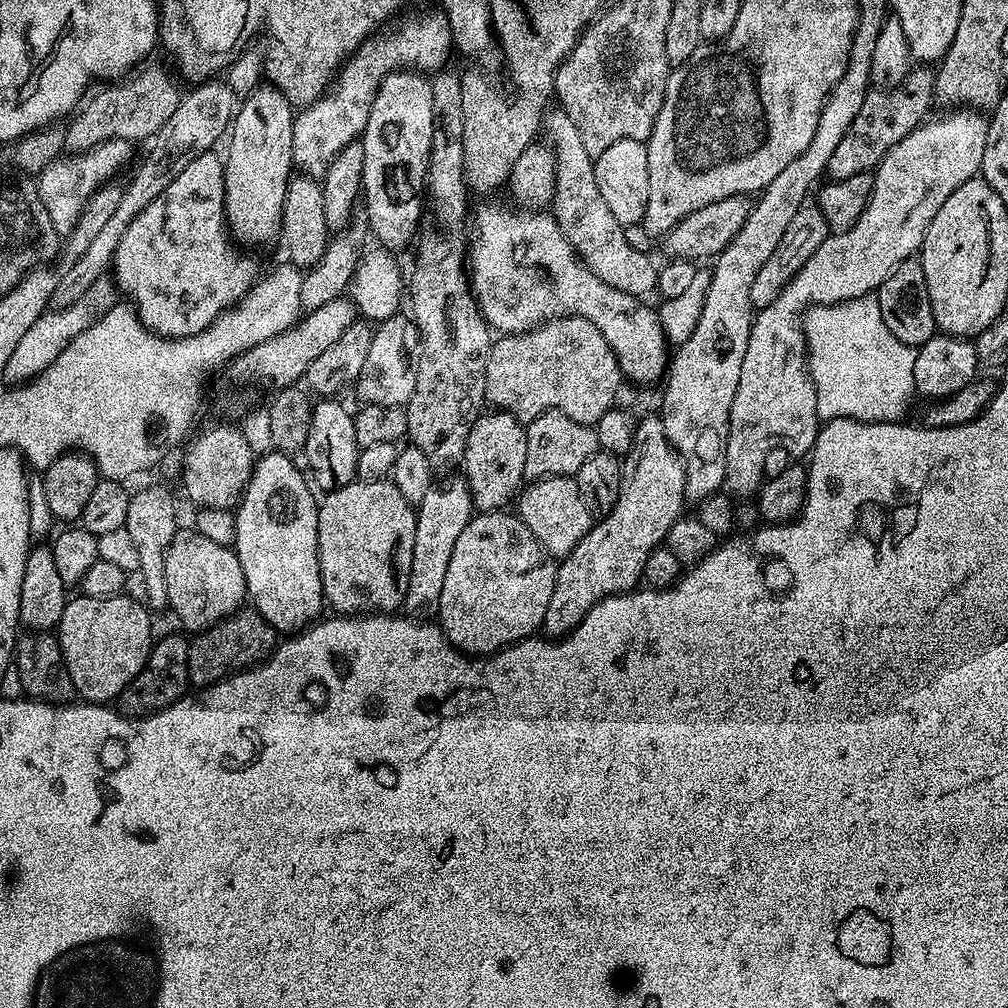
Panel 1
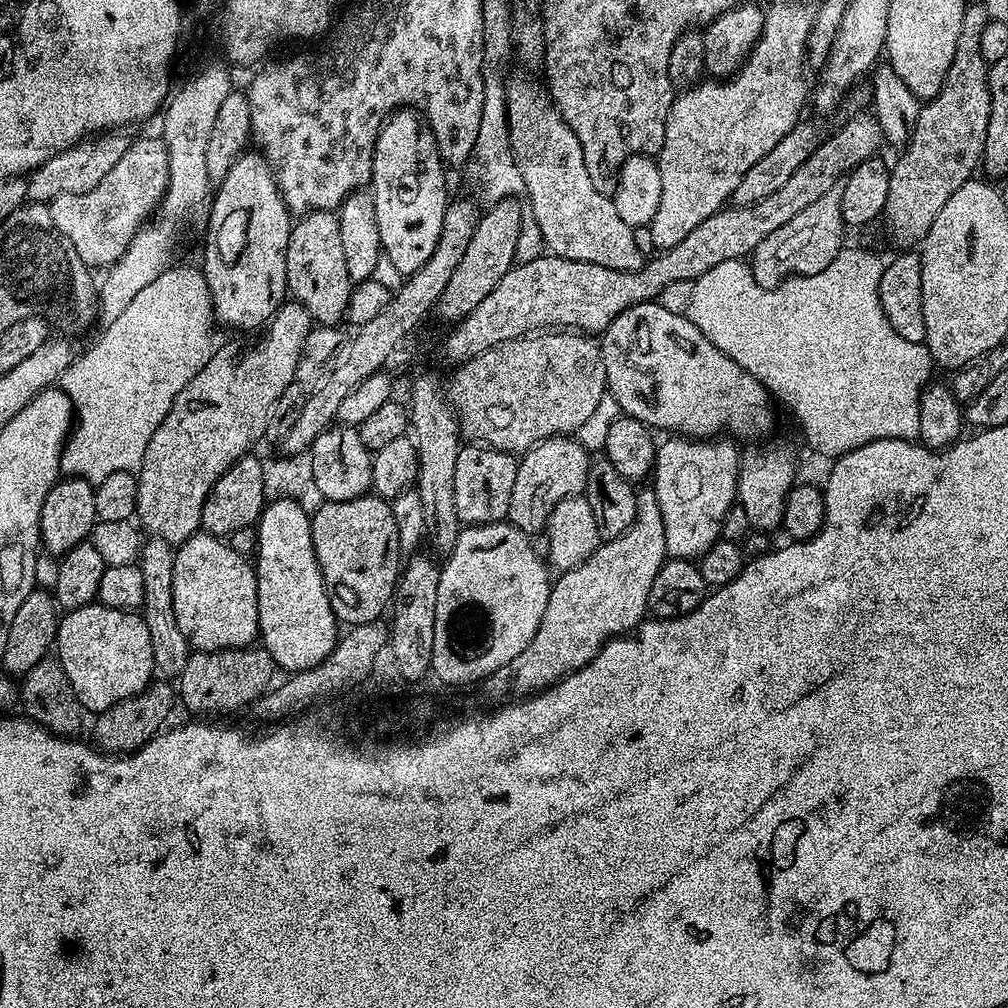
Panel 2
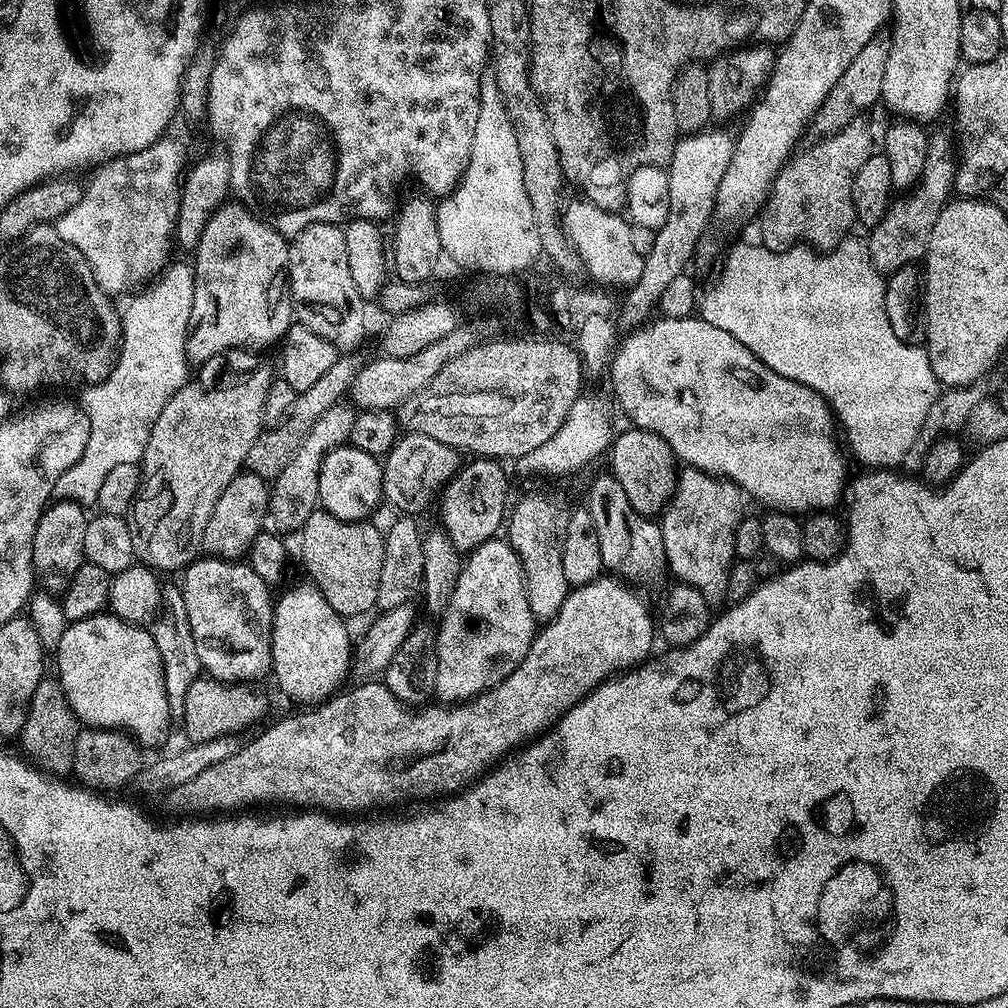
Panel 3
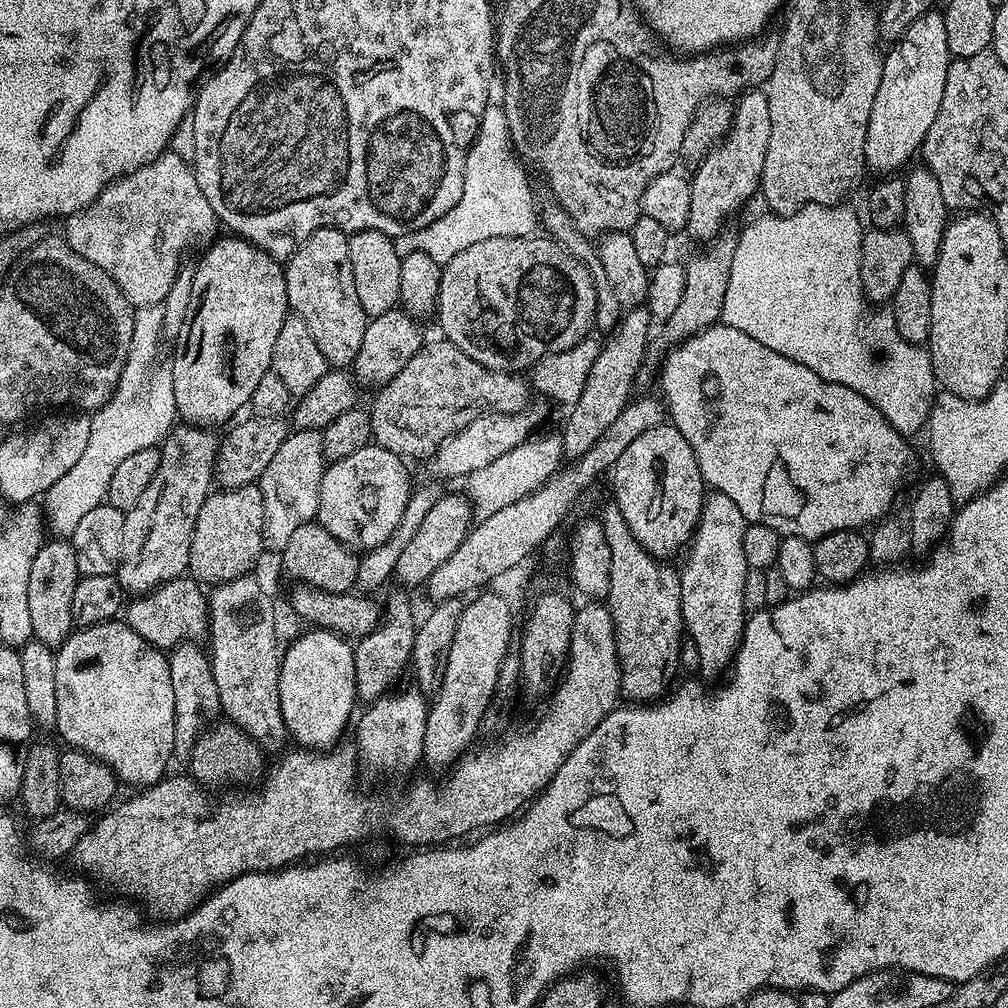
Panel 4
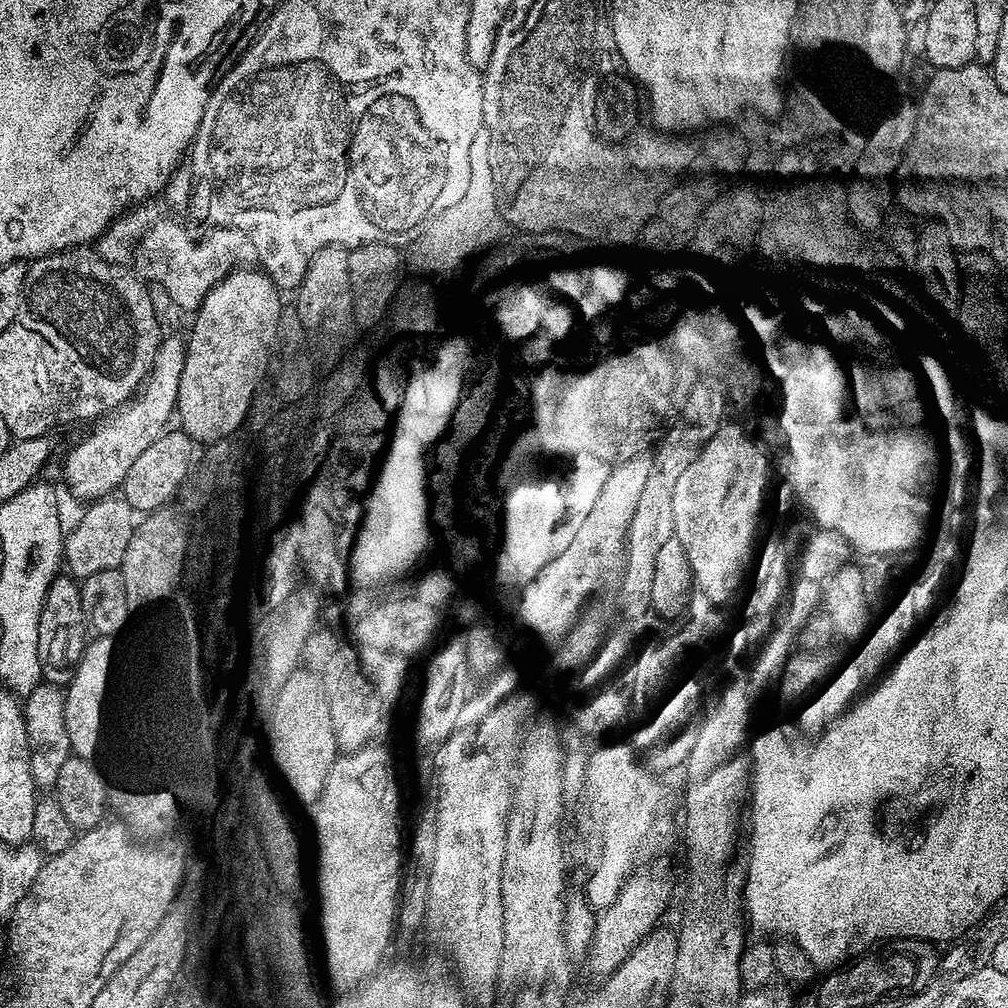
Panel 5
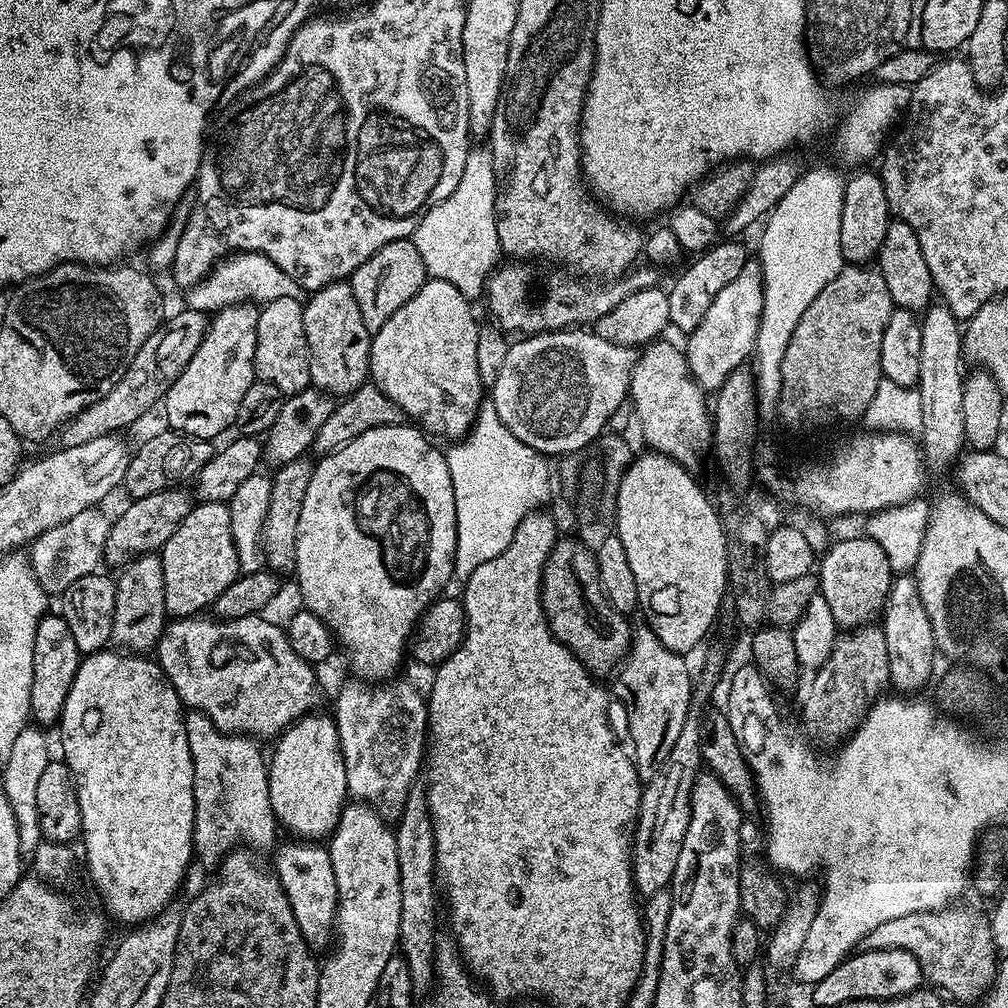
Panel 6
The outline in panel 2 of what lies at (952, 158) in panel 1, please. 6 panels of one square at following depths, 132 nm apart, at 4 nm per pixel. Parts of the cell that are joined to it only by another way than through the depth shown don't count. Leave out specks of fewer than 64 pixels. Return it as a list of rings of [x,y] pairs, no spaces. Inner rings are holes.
[[[764,444],[743,453],[740,475],[736,478],[736,498],[757,533],[772,532],[783,525],[786,498],[794,487],[795,476],[796,456],[784,444]]]

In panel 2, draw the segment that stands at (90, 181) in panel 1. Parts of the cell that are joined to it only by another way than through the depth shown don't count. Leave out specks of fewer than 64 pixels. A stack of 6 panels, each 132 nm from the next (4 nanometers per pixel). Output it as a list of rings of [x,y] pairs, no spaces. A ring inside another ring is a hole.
[[[144,136],[141,140],[133,139],[129,143],[126,154],[118,158],[116,165],[107,172],[106,178],[102,178],[102,182],[98,182],[98,186],[94,186],[94,190],[86,194],[62,194],[50,201],[48,209],[54,218],[54,226],[58,226],[58,230],[66,238],[70,238],[74,250],[78,250],[78,258],[82,258],[85,266],[90,270],[107,270],[118,263],[130,246],[134,234],[144,227],[149,217],[159,208],[168,189],[169,176],[168,148],[163,139],[156,137],[155,140],[152,136]]]

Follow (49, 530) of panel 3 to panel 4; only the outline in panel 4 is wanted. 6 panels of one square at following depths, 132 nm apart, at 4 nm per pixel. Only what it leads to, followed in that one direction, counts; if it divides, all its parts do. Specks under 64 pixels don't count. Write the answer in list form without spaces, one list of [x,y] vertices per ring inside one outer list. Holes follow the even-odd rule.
[[[64,538],[49,539],[34,554],[34,563],[30,565],[30,586],[26,586],[26,595],[30,602],[30,626],[33,637],[48,648],[58,650],[74,631],[72,607],[74,590],[81,578],[78,562],[74,562],[74,550]]]

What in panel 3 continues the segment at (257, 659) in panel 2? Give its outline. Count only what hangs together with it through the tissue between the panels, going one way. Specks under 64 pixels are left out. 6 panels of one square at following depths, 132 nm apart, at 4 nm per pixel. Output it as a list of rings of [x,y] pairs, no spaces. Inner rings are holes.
[[[201,678],[186,692],[186,710],[182,727],[188,744],[210,742],[223,736],[239,737],[247,728],[255,729],[268,712],[268,700],[248,684],[226,684],[222,680]]]

